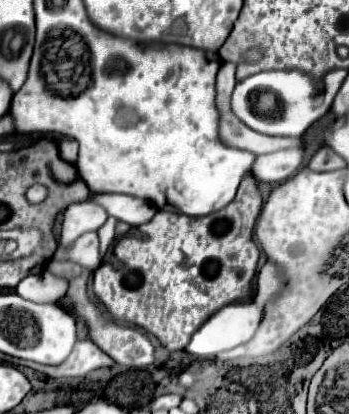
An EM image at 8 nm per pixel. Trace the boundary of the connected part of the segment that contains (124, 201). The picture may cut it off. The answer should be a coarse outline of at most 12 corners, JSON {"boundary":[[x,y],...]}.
{"boundary":[[91,195],[111,217],[133,227],[151,221],[155,205],[129,195]]}

